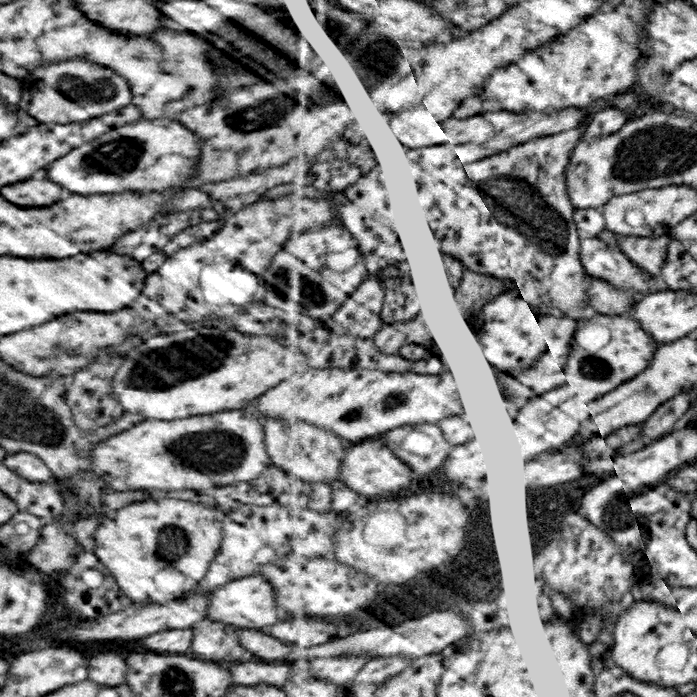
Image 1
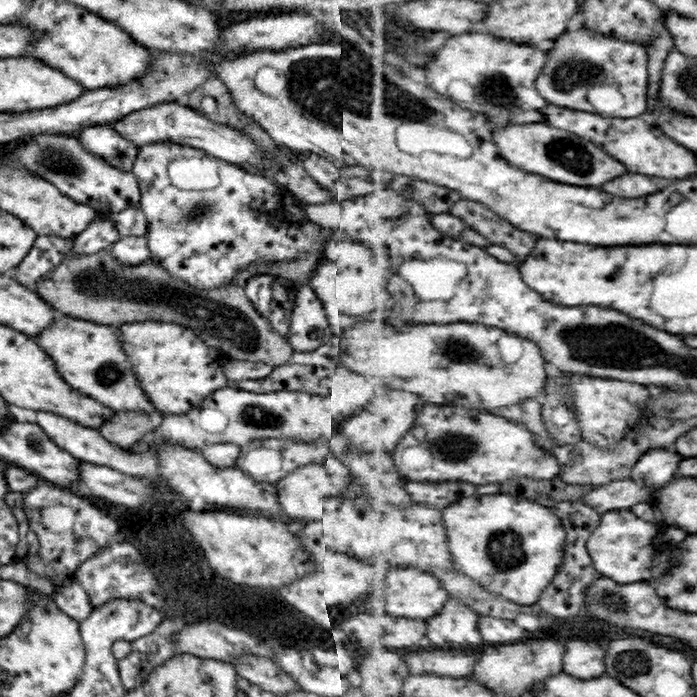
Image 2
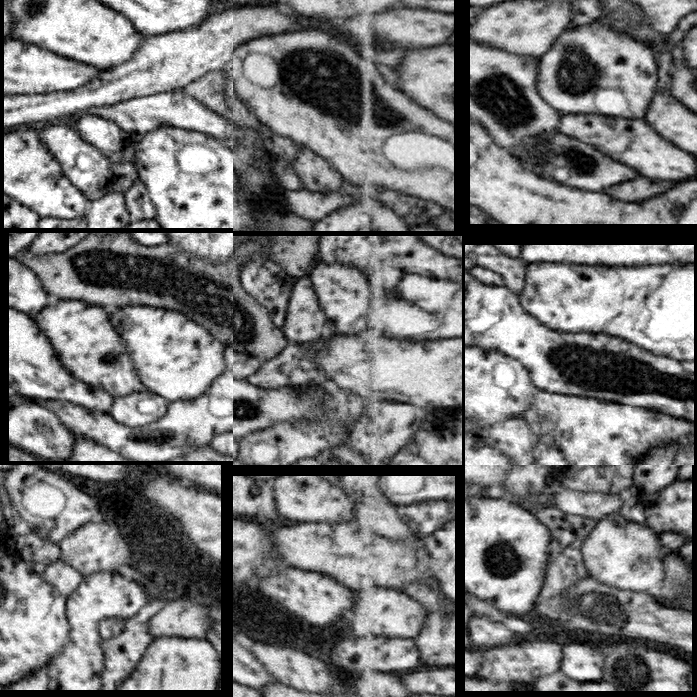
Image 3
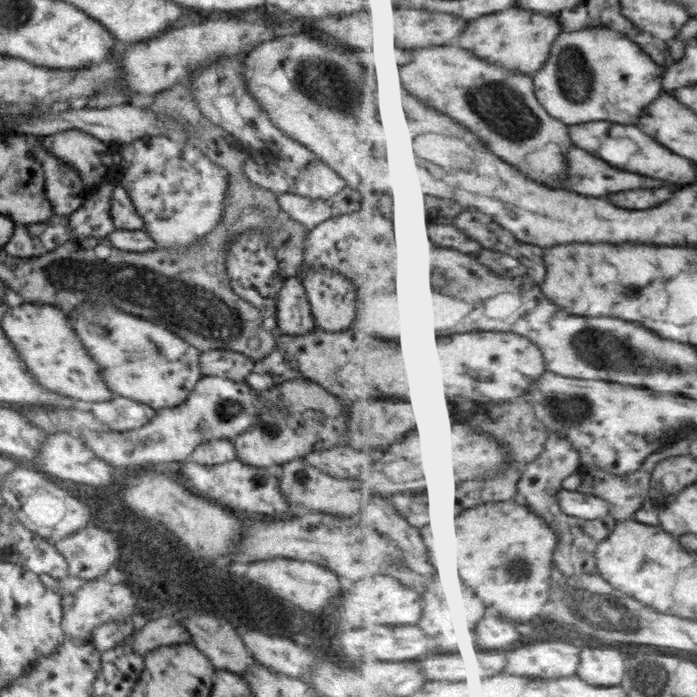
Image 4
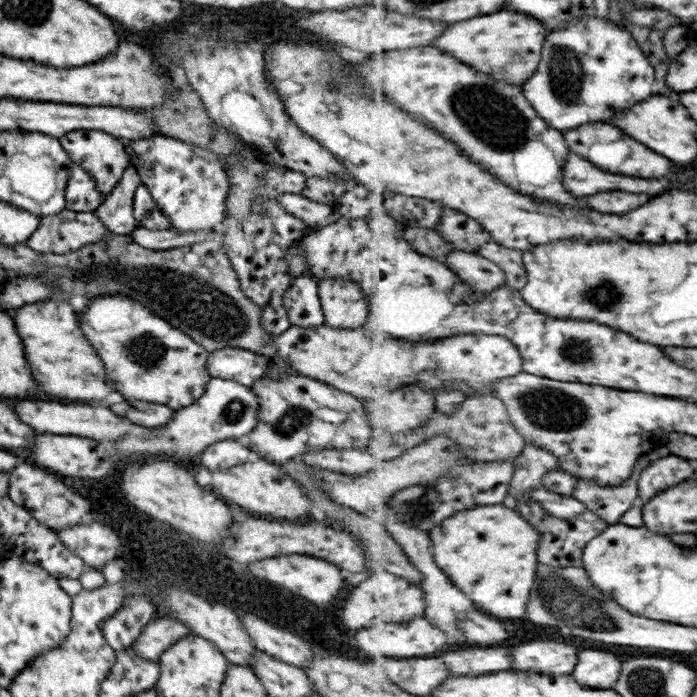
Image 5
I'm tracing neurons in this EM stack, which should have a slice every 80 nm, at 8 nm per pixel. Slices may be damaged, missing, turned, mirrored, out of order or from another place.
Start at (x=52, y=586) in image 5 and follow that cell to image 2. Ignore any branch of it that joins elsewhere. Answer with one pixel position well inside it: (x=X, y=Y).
(x=44, y=658)

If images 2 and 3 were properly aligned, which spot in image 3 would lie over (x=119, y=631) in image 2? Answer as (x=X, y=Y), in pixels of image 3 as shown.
(x=106, y=612)

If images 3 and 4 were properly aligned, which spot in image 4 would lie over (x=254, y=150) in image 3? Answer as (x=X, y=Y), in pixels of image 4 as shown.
(x=256, y=153)

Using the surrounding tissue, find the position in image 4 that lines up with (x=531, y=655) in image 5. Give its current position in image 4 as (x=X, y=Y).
(x=538, y=654)

